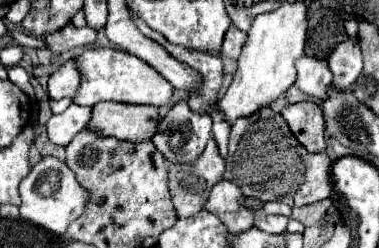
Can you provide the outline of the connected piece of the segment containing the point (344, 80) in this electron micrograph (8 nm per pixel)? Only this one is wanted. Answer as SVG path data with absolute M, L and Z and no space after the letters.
M355 39L343 41L329 57L329 69L333 73L333 87L347 91L363 69L361 49Z

